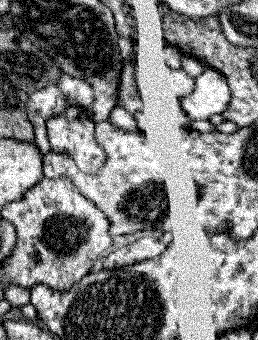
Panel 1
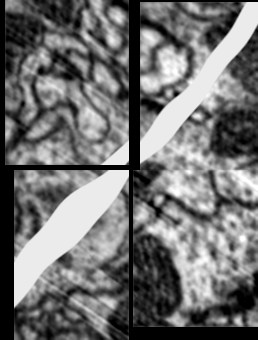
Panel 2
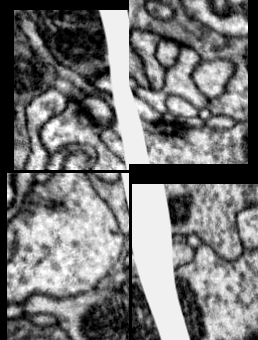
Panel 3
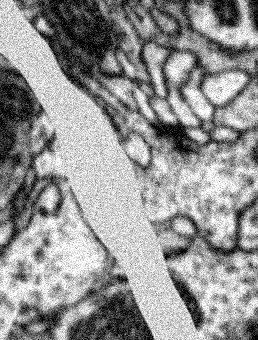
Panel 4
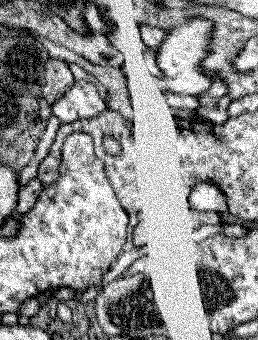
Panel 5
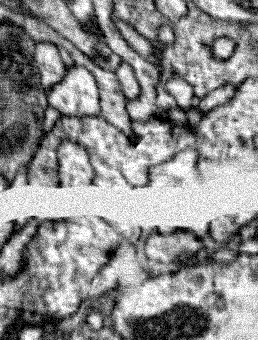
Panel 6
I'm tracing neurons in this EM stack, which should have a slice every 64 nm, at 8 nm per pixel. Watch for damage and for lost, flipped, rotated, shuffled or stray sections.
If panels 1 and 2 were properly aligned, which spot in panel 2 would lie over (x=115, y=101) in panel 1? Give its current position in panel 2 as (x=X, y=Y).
(x=90, y=55)

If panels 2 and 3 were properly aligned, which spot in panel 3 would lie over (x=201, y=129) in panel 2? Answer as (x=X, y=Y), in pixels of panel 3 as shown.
(x=222, y=137)

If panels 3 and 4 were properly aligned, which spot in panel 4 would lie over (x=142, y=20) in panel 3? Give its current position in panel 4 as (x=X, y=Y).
(x=153, y=32)

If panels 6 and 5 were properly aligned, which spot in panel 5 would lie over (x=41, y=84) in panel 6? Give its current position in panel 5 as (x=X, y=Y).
(x=48, y=94)

